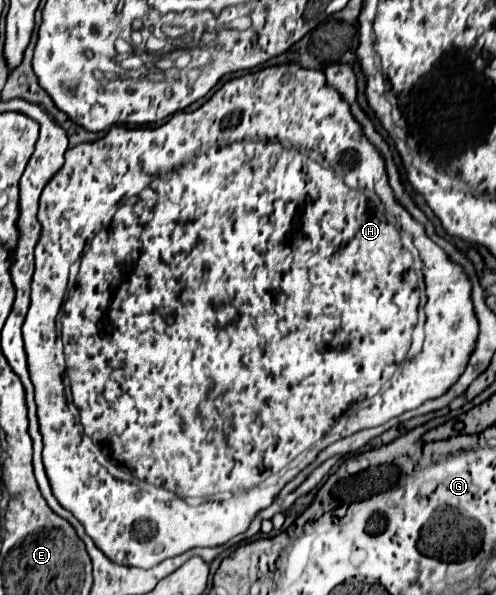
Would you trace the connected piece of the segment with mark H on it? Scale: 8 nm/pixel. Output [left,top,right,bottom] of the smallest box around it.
[22,64,480,568]

